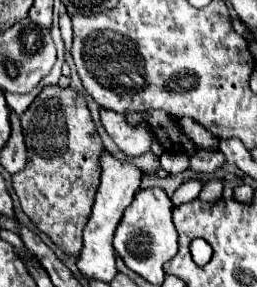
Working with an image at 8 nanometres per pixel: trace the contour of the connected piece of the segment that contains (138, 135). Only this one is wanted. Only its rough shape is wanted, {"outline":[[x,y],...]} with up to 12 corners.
{"outline":[[101,108],[113,142],[129,158],[149,152],[153,134]]}

